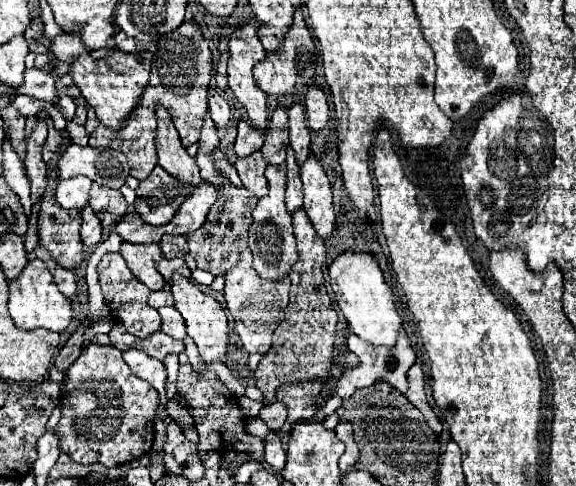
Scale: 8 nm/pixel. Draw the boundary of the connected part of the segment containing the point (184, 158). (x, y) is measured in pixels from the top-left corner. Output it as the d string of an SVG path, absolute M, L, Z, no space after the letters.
M156 105L156 119L158 119L158 131L156 131L158 163L182 183L196 187L200 183L200 169L180 143L178 131L168 111L162 105Z

